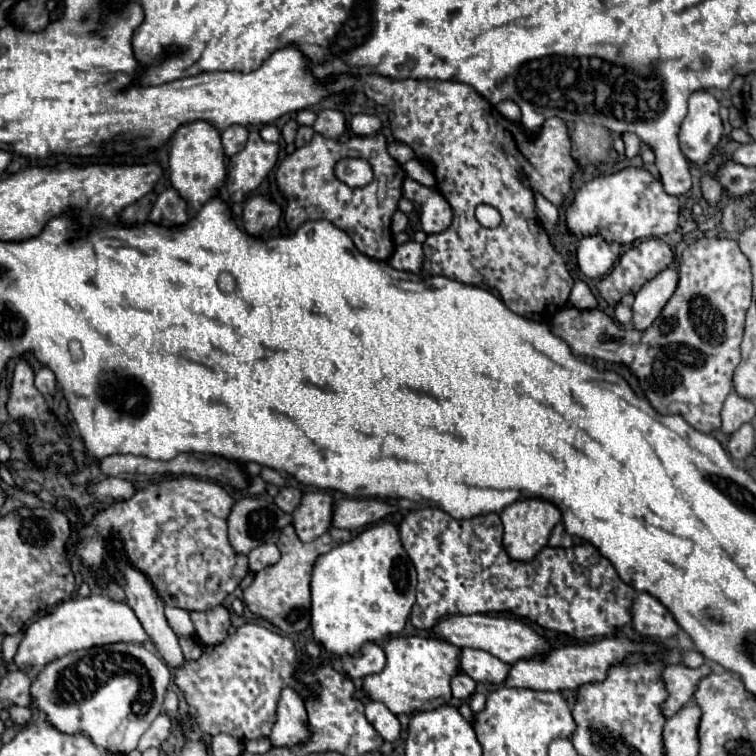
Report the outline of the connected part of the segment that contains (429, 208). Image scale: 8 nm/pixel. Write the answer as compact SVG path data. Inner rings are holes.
M405 178L403 196L412 202L422 203L420 221L425 234L443 232L451 224L451 206L435 188L429 188L411 178Z

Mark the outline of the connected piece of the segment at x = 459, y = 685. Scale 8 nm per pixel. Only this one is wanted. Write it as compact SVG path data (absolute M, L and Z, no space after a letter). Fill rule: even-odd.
M455 674L451 678L451 690L453 690L453 696L459 698L459 700L467 700L473 692L475 692L475 680L471 680L467 674Z

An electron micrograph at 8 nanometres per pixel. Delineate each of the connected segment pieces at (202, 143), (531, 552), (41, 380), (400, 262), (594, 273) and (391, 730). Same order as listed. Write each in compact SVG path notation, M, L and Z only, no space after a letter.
M205 120L185 122L171 138L169 154L169 176L173 188L187 200L189 216L195 216L197 210L213 196L219 194L219 188L225 180L225 152L221 144L221 132Z
M525 498L519 502L513 502L511 506L507 506L501 512L501 520L503 520L503 546L507 548L509 556L515 560L531 560L543 546L547 546L549 536L553 526L561 520L561 512L553 502L541 500L541 498Z
M39 368L35 372L35 386L41 394L51 394L55 392L55 374L49 368Z
M409 240L409 242L401 244L401 246L397 246L393 256L389 258L389 264L395 270L405 270L405 272L419 274L421 264L423 264L423 248L421 248L421 244L415 242L415 240Z
M599 236L581 238L577 246L577 264L585 276L589 278L605 276L613 268L615 260L617 256L613 254L611 244L605 238Z
M369 702L365 706L365 716L373 724L373 728L379 732L379 736L383 740L393 742L393 740L399 738L399 732L401 732L399 720L397 720L395 714L391 714L387 710L385 704L381 704L381 702Z

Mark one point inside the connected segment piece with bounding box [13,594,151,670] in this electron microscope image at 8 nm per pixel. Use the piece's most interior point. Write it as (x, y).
(79, 623)

